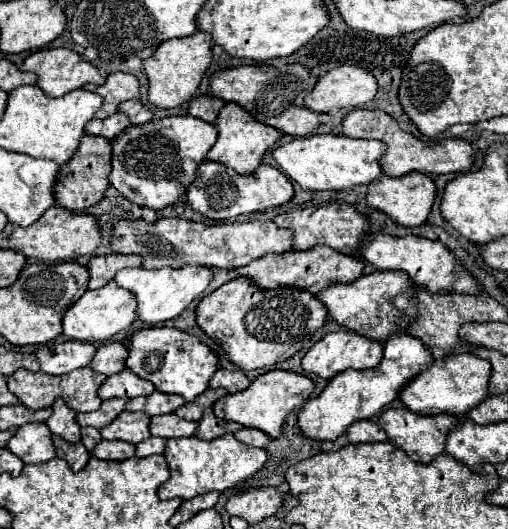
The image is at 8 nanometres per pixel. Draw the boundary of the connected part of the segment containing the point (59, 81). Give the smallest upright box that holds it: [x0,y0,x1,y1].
[21,48,107,98]

